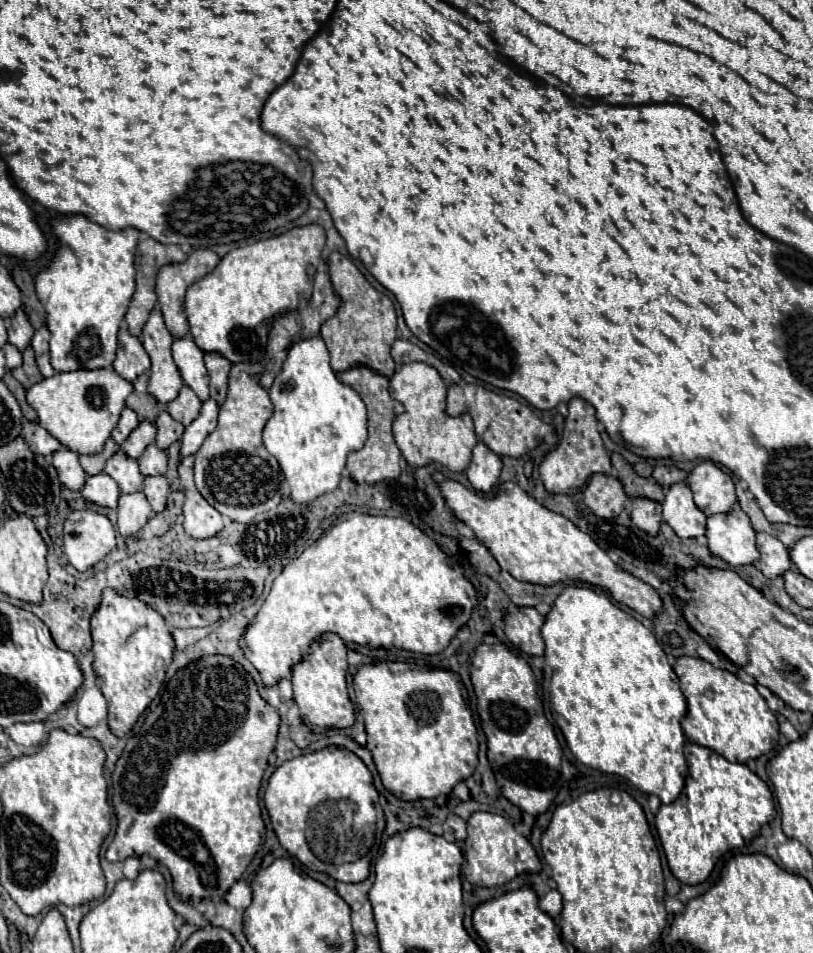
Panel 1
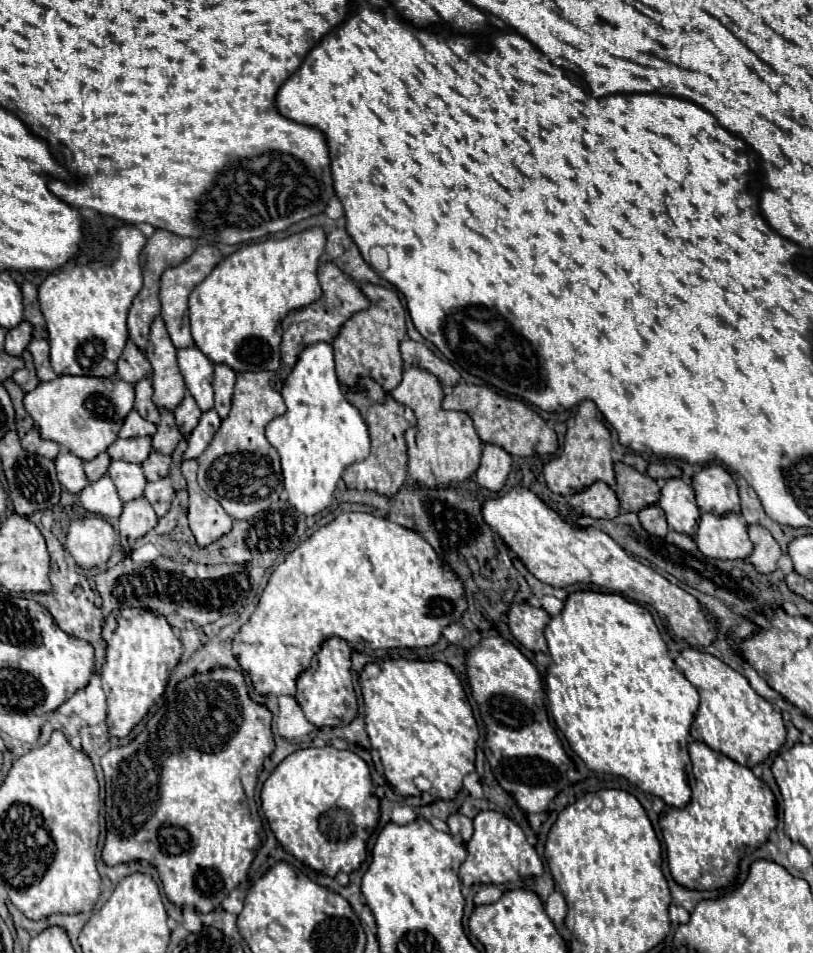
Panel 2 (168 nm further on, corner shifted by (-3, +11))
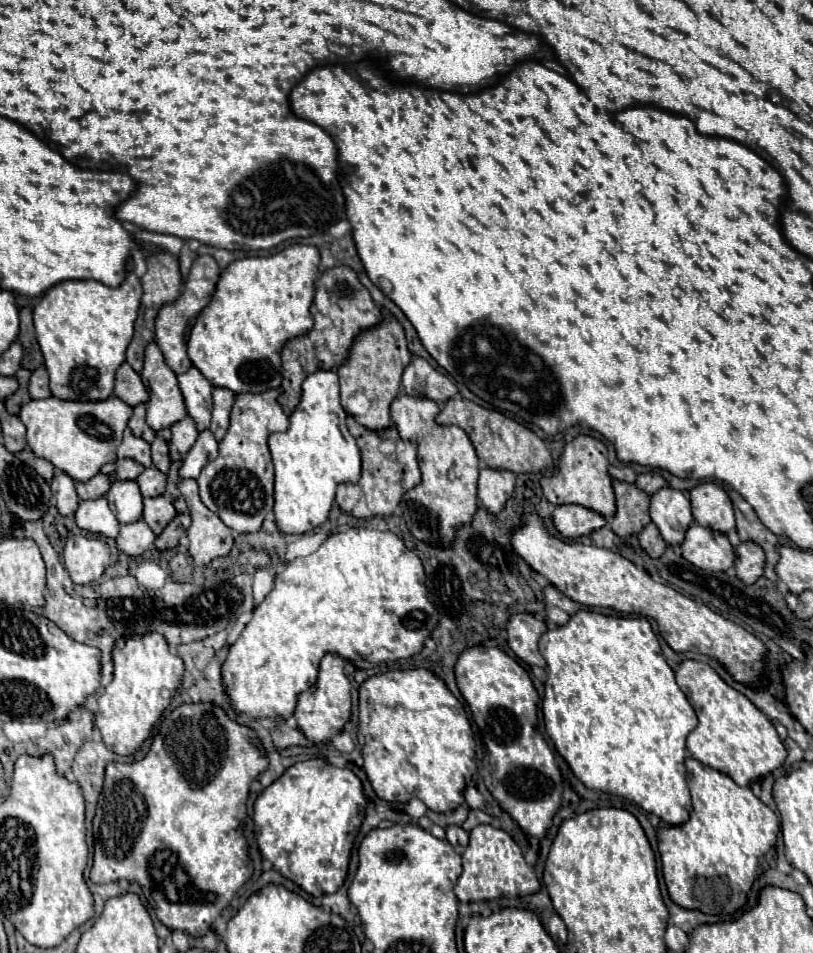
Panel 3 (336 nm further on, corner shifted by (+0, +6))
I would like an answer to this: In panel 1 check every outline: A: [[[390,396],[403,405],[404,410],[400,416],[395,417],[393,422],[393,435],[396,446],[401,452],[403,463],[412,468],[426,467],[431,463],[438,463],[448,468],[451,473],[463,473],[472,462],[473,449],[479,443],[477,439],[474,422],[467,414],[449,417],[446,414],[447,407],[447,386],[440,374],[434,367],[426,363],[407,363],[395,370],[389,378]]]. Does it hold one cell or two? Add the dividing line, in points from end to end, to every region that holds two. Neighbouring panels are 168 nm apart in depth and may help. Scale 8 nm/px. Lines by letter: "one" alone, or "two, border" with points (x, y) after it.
A: one

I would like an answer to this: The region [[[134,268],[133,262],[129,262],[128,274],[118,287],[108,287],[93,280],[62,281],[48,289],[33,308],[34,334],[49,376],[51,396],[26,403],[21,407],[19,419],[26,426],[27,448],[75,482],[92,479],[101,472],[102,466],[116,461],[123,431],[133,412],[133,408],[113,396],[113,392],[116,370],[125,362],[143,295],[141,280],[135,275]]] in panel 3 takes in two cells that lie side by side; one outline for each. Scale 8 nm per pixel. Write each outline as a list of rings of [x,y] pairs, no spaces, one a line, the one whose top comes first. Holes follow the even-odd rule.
[[[129,262],[128,274],[118,287],[108,287],[93,280],[62,281],[48,289],[33,308],[34,334],[49,376],[51,397],[82,402],[113,397],[116,370],[125,362],[143,295],[141,280],[135,275],[134,268],[133,262]]]
[[[48,396],[31,400],[19,412],[19,419],[26,426],[26,444],[39,459],[54,465],[56,471],[66,473],[75,482],[85,482],[102,466],[117,459],[117,449],[127,429],[133,408],[113,396],[104,401],[63,401]]]

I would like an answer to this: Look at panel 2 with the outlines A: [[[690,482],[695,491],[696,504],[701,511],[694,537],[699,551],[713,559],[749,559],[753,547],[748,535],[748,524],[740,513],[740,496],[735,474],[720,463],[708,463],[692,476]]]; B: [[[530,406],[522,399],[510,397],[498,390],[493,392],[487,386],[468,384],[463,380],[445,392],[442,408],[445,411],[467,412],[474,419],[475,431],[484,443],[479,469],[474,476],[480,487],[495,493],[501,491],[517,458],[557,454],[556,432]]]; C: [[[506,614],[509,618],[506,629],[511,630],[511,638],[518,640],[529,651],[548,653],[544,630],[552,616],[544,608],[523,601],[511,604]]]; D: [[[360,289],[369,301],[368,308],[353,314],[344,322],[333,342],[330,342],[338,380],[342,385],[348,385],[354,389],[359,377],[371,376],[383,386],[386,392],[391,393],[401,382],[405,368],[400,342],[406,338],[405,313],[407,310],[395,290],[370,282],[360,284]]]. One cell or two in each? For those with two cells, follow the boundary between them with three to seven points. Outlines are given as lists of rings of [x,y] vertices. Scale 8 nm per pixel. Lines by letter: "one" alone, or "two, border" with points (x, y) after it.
A: two, border (701, 513), (704, 511), (718, 515), (725, 514), (728, 511), (739, 513)
B: two, border (484, 444), (495, 443), (500, 445), (516, 458)
C: one
D: one

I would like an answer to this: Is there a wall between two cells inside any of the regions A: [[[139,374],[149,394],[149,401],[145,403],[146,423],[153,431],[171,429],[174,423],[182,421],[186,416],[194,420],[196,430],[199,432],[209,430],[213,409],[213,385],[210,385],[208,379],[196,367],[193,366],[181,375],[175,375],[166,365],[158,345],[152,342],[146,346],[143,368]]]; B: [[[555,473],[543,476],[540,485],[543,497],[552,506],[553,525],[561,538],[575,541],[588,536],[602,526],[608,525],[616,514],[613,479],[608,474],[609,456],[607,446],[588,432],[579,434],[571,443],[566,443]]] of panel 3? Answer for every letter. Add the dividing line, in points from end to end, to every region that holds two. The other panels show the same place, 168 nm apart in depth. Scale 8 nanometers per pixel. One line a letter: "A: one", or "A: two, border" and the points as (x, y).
A: two, border (177, 376), (177, 385), (181, 392), (187, 415)
B: two, border (552, 507), (567, 503), (581, 504), (601, 514), (608, 522)

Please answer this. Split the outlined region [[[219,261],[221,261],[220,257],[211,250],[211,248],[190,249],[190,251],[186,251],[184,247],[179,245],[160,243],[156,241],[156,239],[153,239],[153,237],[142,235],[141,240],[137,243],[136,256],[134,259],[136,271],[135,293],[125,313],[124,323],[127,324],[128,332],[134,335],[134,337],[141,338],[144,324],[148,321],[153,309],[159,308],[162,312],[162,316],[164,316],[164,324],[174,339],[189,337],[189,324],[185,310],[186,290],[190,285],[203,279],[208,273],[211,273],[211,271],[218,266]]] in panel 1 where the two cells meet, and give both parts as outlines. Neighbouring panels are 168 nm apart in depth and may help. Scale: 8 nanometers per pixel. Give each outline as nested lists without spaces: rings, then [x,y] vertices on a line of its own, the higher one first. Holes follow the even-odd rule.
[[[142,235],[141,240],[137,243],[136,256],[134,259],[135,266],[135,293],[130,300],[129,307],[125,313],[124,323],[127,324],[128,332],[134,337],[141,338],[144,324],[148,321],[153,309],[157,308],[157,295],[155,285],[157,274],[160,268],[165,265],[183,263],[186,261],[188,251],[179,245],[164,244],[156,241],[153,237]]]
[[[211,248],[190,249],[186,261],[183,263],[165,265],[158,271],[155,285],[157,308],[162,312],[164,324],[174,339],[189,337],[189,324],[185,310],[186,290],[190,285],[203,279],[208,273],[211,273],[211,271],[218,266],[219,261],[221,261],[220,257],[211,250]]]

